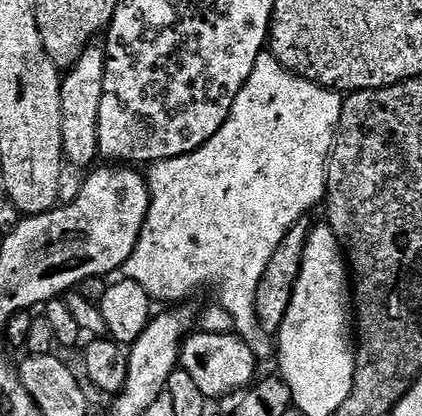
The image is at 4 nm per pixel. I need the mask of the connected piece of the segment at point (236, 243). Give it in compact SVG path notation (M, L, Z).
M270 51L260 53L254 71L250 71L250 79L238 91L238 99L234 99L234 107L218 135L193 153L155 162L149 168L152 170L147 170L152 202L138 243L124 264L123 276L138 283L156 303L184 303L203 285L216 285L220 292L218 304L230 311L240 340L252 348L257 359L271 353L273 356L273 338L260 329L256 314L258 283L262 283L266 263L270 263L274 251L286 239L286 231L294 223L305 220L308 212L325 200L328 158L336 143L343 106L344 97L337 90L324 89L317 82L294 75Z

